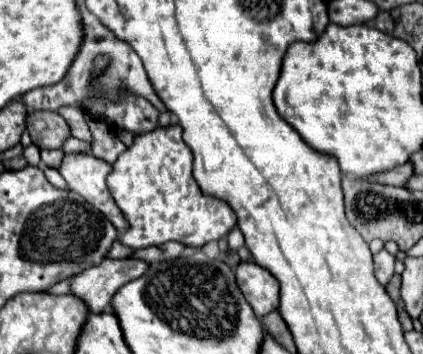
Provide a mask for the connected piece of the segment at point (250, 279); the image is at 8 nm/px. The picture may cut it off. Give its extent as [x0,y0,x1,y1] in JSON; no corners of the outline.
[236,260,278,318]

